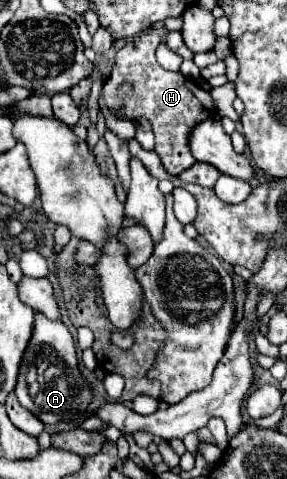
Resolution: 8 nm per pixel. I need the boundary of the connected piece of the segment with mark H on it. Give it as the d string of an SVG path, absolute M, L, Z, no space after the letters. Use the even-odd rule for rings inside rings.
M140 33L134 39L130 39L122 49L118 49L114 57L114 67L110 77L104 83L102 99L106 107L110 107L120 119L148 119L154 135L156 135L156 153L162 159L164 169L170 175L180 175L184 169L192 167L196 159L190 153L190 133L192 129L206 121L210 115L216 113L214 99L210 93L206 93L198 83L192 83L188 77L184 77L180 71L166 71L156 61L156 47L160 43L160 37L156 33ZM122 81L134 83L134 93L126 99L116 97L116 89Z

